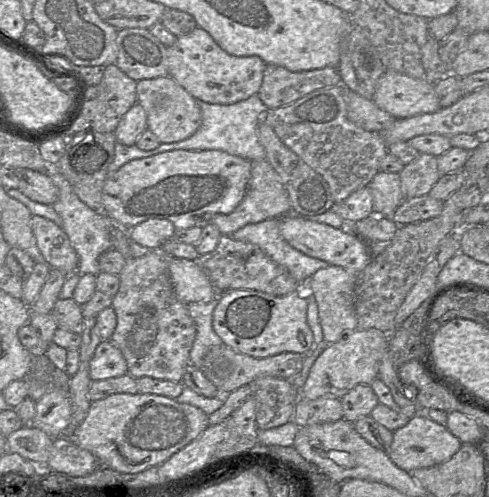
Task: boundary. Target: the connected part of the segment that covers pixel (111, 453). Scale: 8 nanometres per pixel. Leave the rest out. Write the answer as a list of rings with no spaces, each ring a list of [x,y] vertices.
[[[113,394],[91,403],[85,419],[77,428],[68,430],[62,436],[70,437],[79,447],[93,454],[100,467],[134,474],[159,466],[194,441],[209,426],[209,415],[195,406],[175,399],[154,394]]]

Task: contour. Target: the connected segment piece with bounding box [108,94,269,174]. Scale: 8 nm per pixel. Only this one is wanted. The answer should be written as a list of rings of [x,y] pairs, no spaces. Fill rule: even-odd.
[[[257,94],[246,100],[229,104],[210,104],[197,100],[201,109],[202,123],[200,128],[190,137],[174,143],[161,143],[157,148],[149,151],[141,150],[136,145],[126,146],[119,142],[115,144],[114,158],[108,167],[110,174],[116,172],[127,162],[150,157],[170,150],[221,150],[228,154],[245,158],[249,161],[265,160],[266,154],[258,137],[258,125],[264,121],[267,106],[261,101]]]

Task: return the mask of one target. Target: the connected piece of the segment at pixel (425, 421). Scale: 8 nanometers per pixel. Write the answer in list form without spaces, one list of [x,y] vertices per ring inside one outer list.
[[[421,413],[409,419],[406,425],[393,432],[393,440],[387,452],[390,459],[401,469],[412,472],[449,460],[461,447],[462,442],[445,425],[440,425]]]

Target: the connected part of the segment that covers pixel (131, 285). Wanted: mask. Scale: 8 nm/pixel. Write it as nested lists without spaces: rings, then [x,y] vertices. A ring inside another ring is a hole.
[[[161,249],[149,251],[139,258],[126,259],[120,272],[119,290],[112,299],[111,307],[117,316],[117,325],[109,341],[123,354],[127,363],[127,375],[138,380],[151,377],[181,383],[185,369],[189,365],[190,351],[196,337],[196,326],[186,304],[180,302],[173,290],[169,273],[171,257]]]

